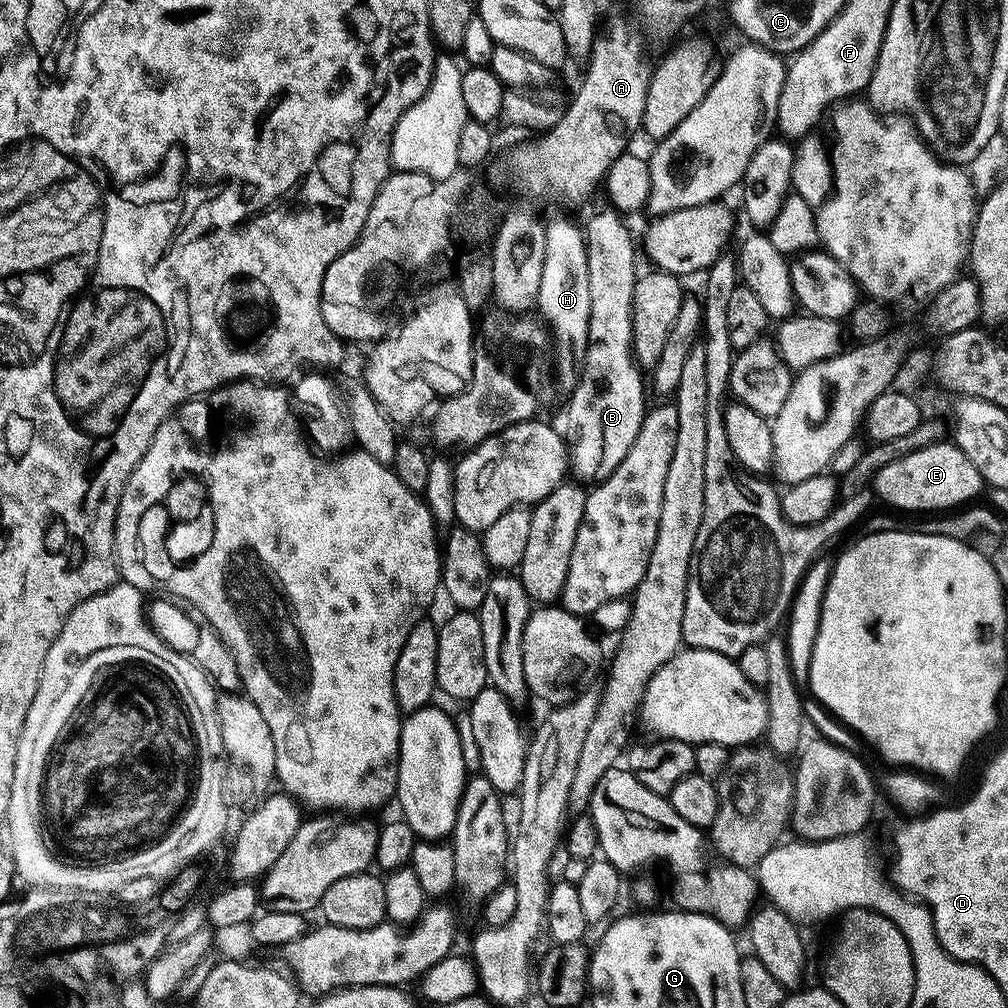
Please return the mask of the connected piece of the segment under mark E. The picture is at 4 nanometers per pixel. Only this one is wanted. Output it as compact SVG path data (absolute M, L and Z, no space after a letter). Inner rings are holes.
M954 442L931 444L914 450L890 466L882 466L876 472L874 492L889 504L889 509L904 514L940 514L945 510L956 510L967 505L982 489L982 481L974 462L962 454ZM880 495L880 496L879 496ZM901 508L901 509L900 509Z

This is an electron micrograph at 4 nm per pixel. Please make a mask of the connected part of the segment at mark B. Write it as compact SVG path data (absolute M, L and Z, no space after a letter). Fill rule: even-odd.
M604 206L582 224L586 270L590 270L590 328L576 385L567 393L564 421L558 424L568 444L571 475L580 482L599 482L616 469L618 462L626 458L626 450L634 446L646 411L646 376L632 355L632 298L638 275L638 248L632 245L624 220L615 208Z

